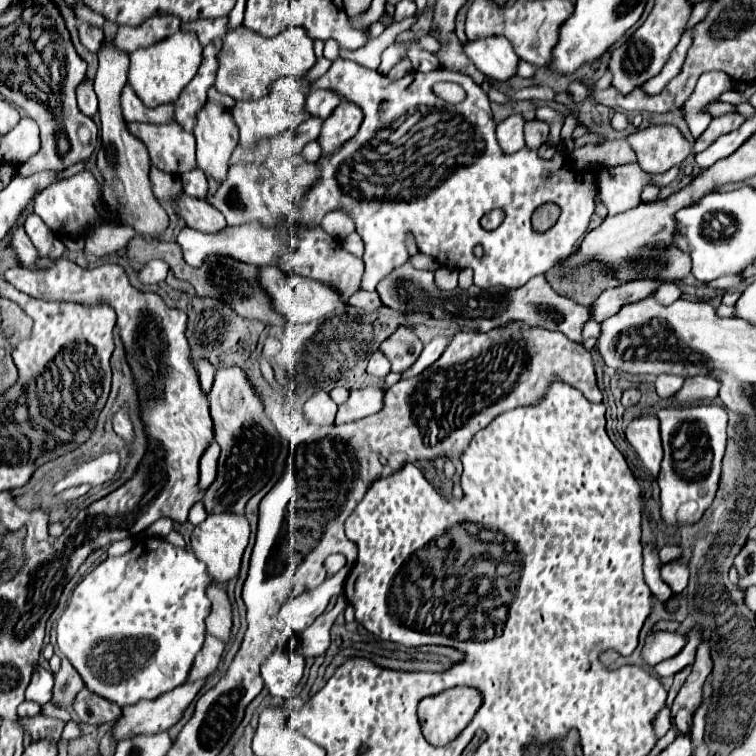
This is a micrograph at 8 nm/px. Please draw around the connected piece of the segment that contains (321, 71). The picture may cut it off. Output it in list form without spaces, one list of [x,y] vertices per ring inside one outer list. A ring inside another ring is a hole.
[[[319,57],[317,63],[301,79],[281,77],[269,85],[269,93],[265,97],[255,99],[255,101],[235,101],[231,115],[239,127],[239,135],[241,135],[239,145],[253,147],[253,143],[257,143],[257,139],[273,139],[273,135],[281,135],[281,131],[299,127],[309,117],[309,111],[305,111],[307,91],[311,91],[313,83],[321,75],[325,75],[329,71],[329,67],[331,67],[331,61],[327,57]]]

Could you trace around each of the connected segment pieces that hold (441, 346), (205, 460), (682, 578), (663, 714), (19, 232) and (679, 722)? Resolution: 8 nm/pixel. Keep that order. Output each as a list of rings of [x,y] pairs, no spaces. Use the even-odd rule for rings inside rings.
[[[435,337],[431,343],[427,343],[425,349],[423,349],[423,353],[419,355],[419,359],[413,363],[413,367],[411,367],[409,371],[405,371],[405,373],[401,375],[401,379],[415,377],[415,375],[419,375],[423,369],[427,369],[431,363],[435,363],[435,361],[441,357],[441,353],[445,351],[447,343],[449,343],[447,337]]]
[[[213,441],[203,457],[201,457],[201,463],[199,463],[199,489],[205,491],[213,479],[215,479],[215,471],[217,471],[217,459],[219,459],[219,445]]]
[[[667,563],[661,569],[661,577],[673,589],[673,593],[681,593],[687,587],[689,569],[687,565],[681,565],[681,563]]]
[[[670,707],[663,708],[653,721],[653,729],[658,738],[663,737],[671,728]]]
[[[17,227],[17,229],[15,229],[15,233],[13,233],[13,245],[15,245],[15,249],[17,249],[17,255],[19,255],[21,263],[23,263],[25,267],[29,267],[29,269],[35,267],[39,255],[37,255],[37,249],[33,247],[31,239],[29,239],[27,233],[23,231],[23,227]]]
[[[683,707],[683,709],[679,709],[679,713],[675,715],[675,725],[677,725],[683,733],[687,733],[687,731],[691,729],[691,719],[693,719],[693,713]]]

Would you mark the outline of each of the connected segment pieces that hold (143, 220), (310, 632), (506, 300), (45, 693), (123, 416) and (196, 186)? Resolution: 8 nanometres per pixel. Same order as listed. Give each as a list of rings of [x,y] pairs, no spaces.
[[[105,41],[97,55],[99,55],[99,69],[95,77],[95,93],[99,97],[101,137],[103,137],[103,147],[97,153],[97,167],[103,173],[103,195],[111,207],[121,209],[129,215],[129,221],[137,233],[147,233],[147,235],[161,233],[167,227],[169,217],[151,191],[151,183],[149,183],[151,163],[149,163],[147,147],[145,143],[141,143],[141,139],[133,137],[121,115],[121,91],[127,81],[129,55],[117,51],[115,43],[105,43]]]
[[[338,596],[335,607],[317,617],[315,623],[299,635],[297,653],[305,655],[305,657],[319,657],[319,653],[325,653],[325,649],[329,647],[329,629],[347,605],[345,596]]]
[[[393,269],[389,277],[385,277],[377,291],[381,295],[381,301],[397,309],[401,313],[417,309],[417,311],[429,311],[437,319],[451,319],[463,327],[471,327],[477,331],[489,331],[501,325],[507,325],[509,321],[523,321],[531,327],[545,327],[551,331],[561,331],[569,339],[581,343],[581,327],[591,317],[591,309],[577,305],[571,299],[565,299],[563,295],[557,295],[547,279],[543,275],[537,275],[529,279],[523,287],[517,287],[513,291],[505,291],[505,287],[491,287],[491,289],[479,289],[471,285],[469,289],[453,289],[453,291],[441,291],[433,283],[431,271],[421,269]]]
[[[37,665],[33,671],[33,679],[29,681],[29,689],[25,691],[25,697],[29,701],[43,705],[43,703],[51,701],[51,687],[53,687],[53,673],[49,669],[43,669],[41,665]]]
[[[119,409],[119,411],[115,413],[115,417],[113,417],[113,429],[115,429],[115,433],[121,435],[125,441],[131,441],[131,437],[133,437],[133,425],[131,425],[125,409]]]
[[[193,167],[193,171],[187,171],[185,175],[181,175],[181,181],[183,181],[183,191],[187,195],[199,197],[199,199],[207,195],[207,177],[197,167]]]

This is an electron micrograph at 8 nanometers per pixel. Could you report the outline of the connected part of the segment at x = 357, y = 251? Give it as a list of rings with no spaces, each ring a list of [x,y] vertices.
[[[351,233],[351,235],[343,241],[343,247],[345,247],[349,253],[353,253],[353,255],[363,257],[363,239],[361,239],[357,233]]]

